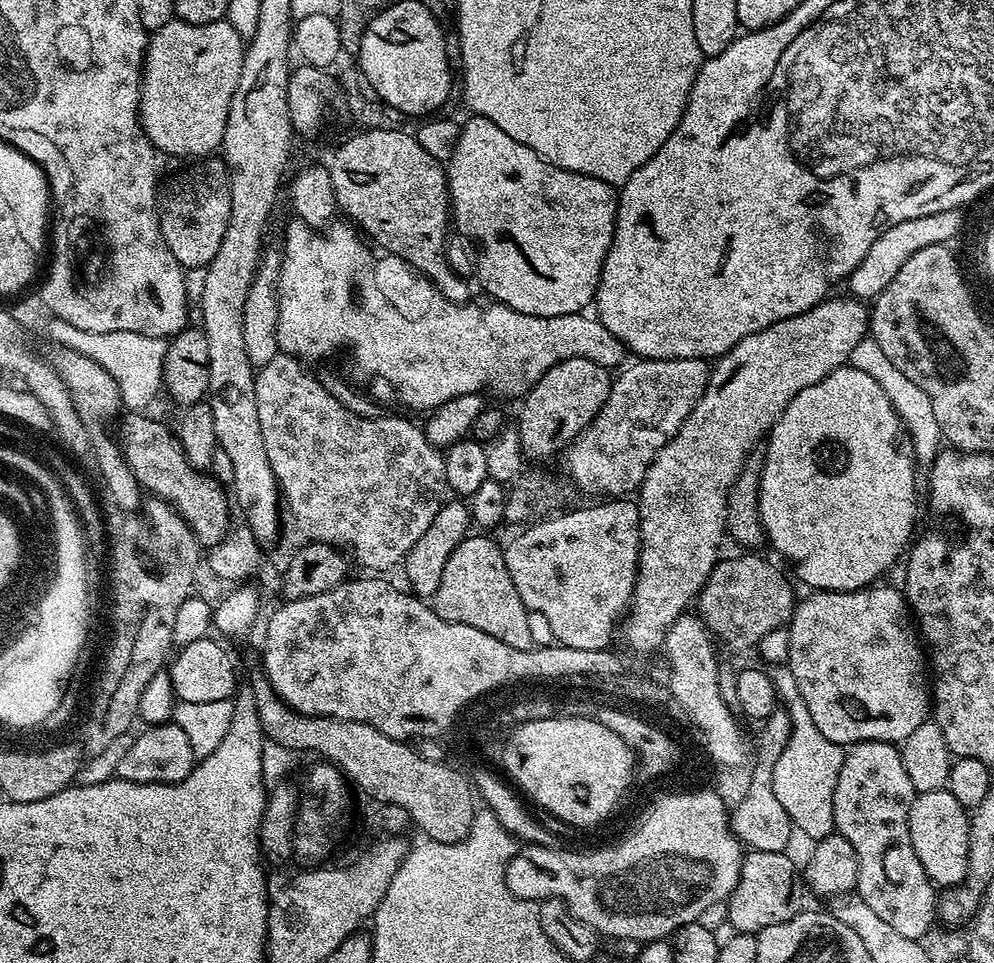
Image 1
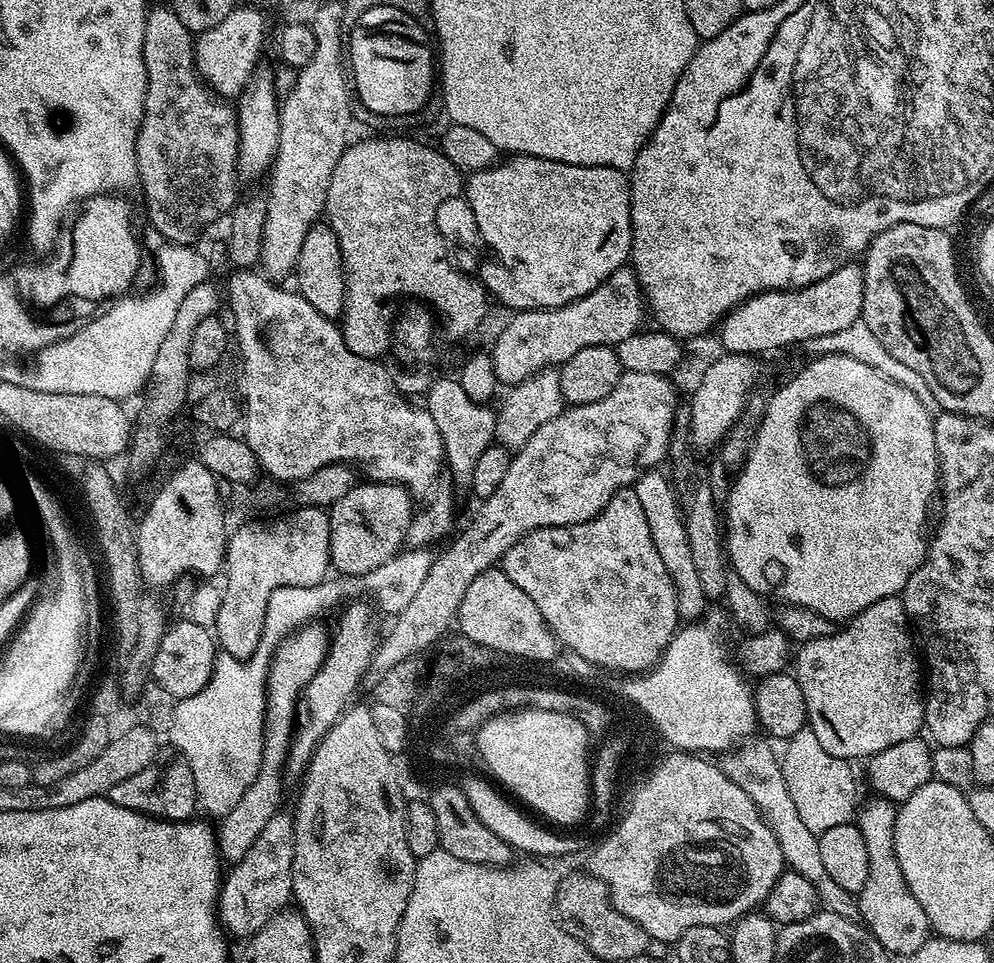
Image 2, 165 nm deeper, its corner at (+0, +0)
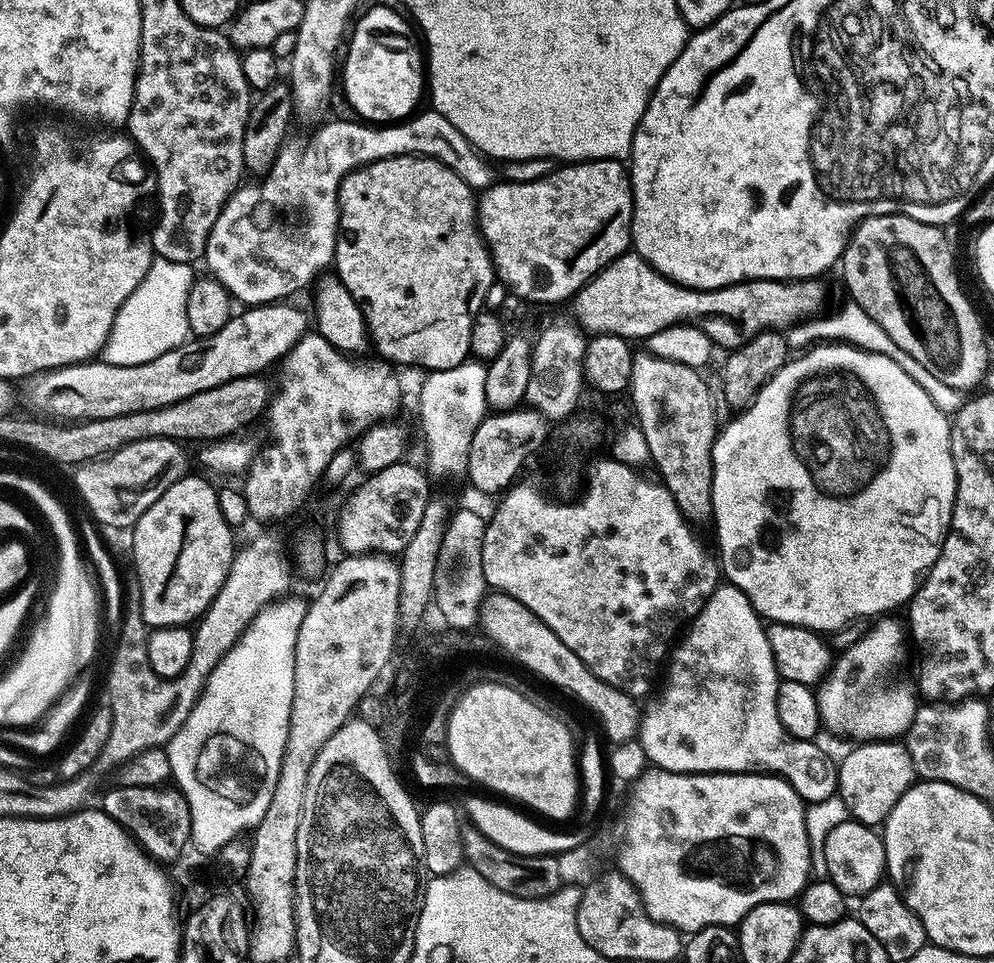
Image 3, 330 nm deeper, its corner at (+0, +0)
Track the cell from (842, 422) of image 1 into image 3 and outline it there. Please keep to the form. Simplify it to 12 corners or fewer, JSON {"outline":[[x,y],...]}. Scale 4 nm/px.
{"outline":[[820,342],[717,431],[723,579],[834,633],[952,526],[949,413]]}

